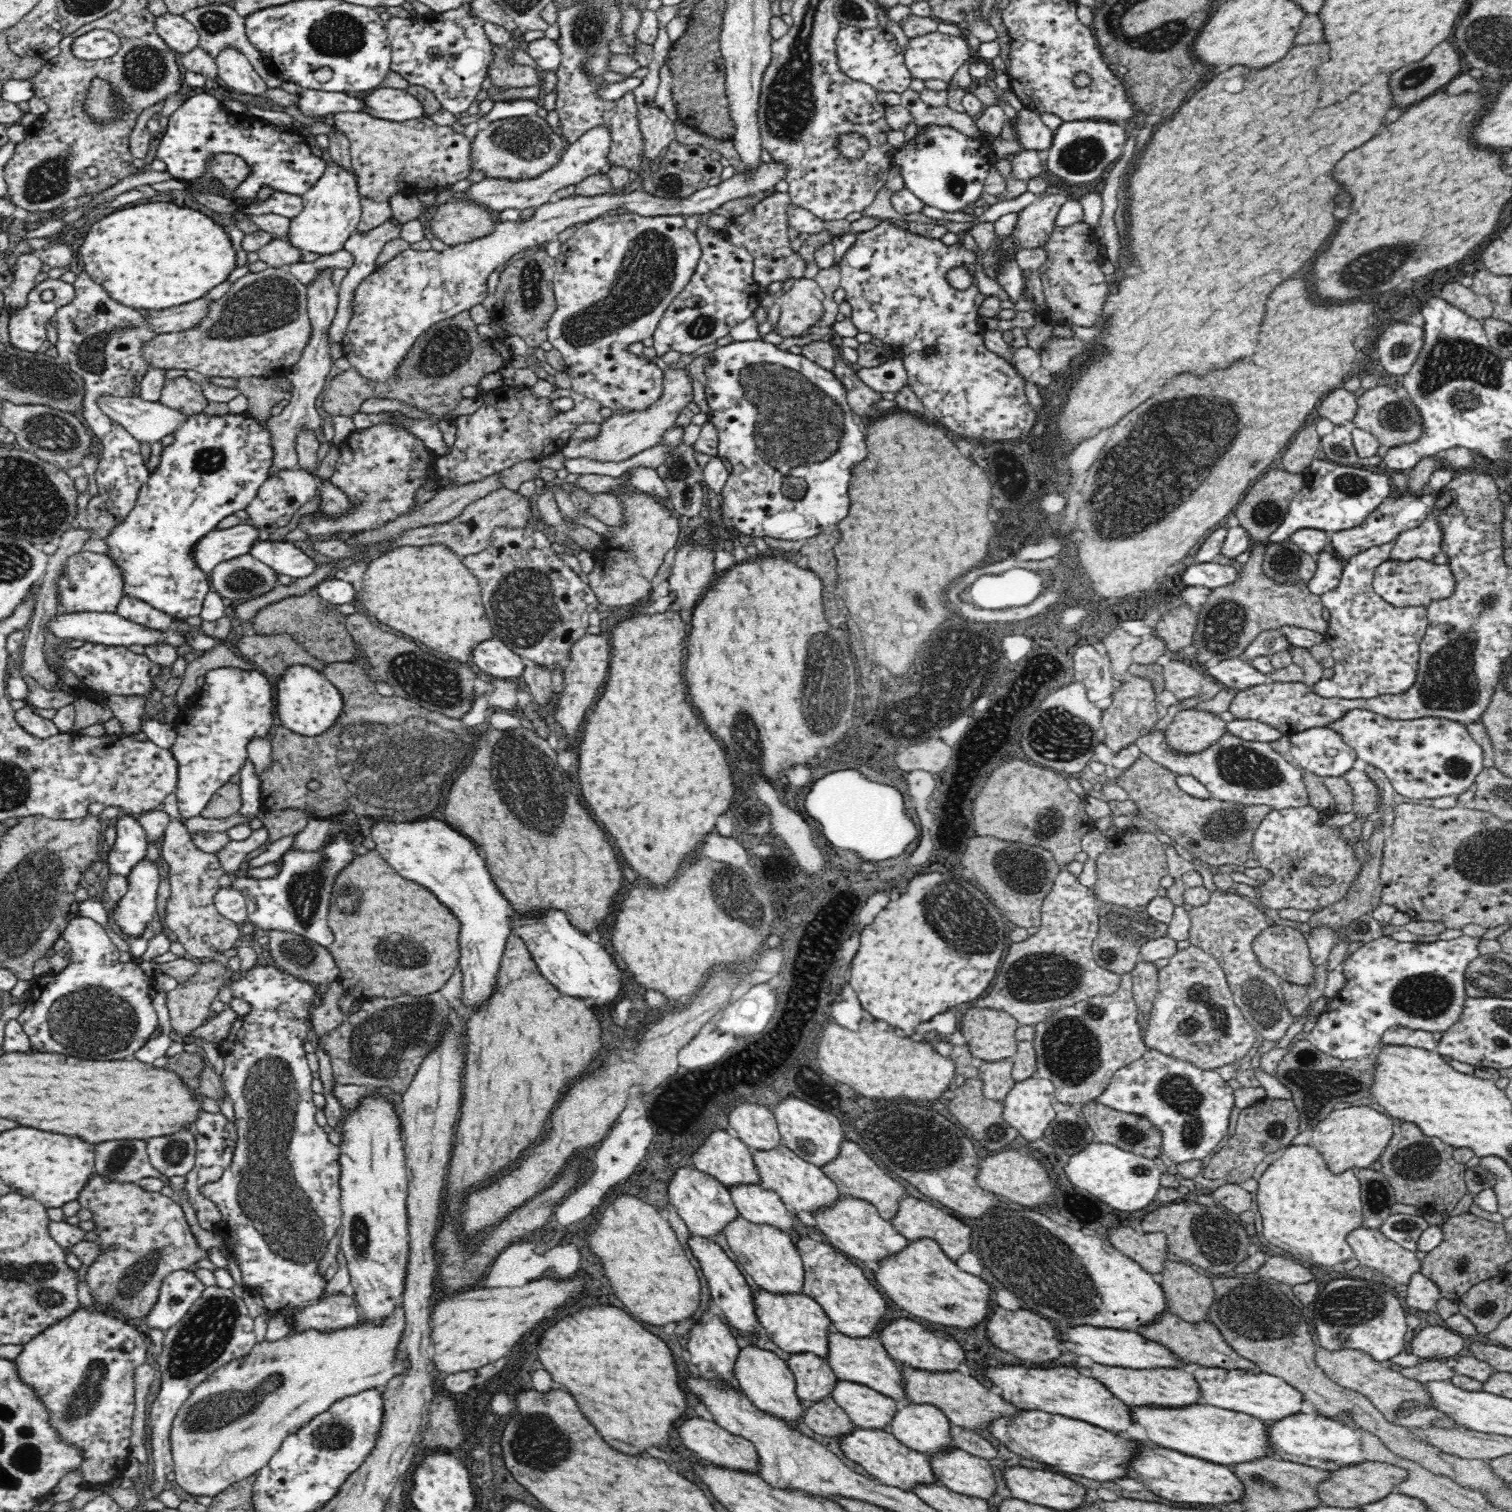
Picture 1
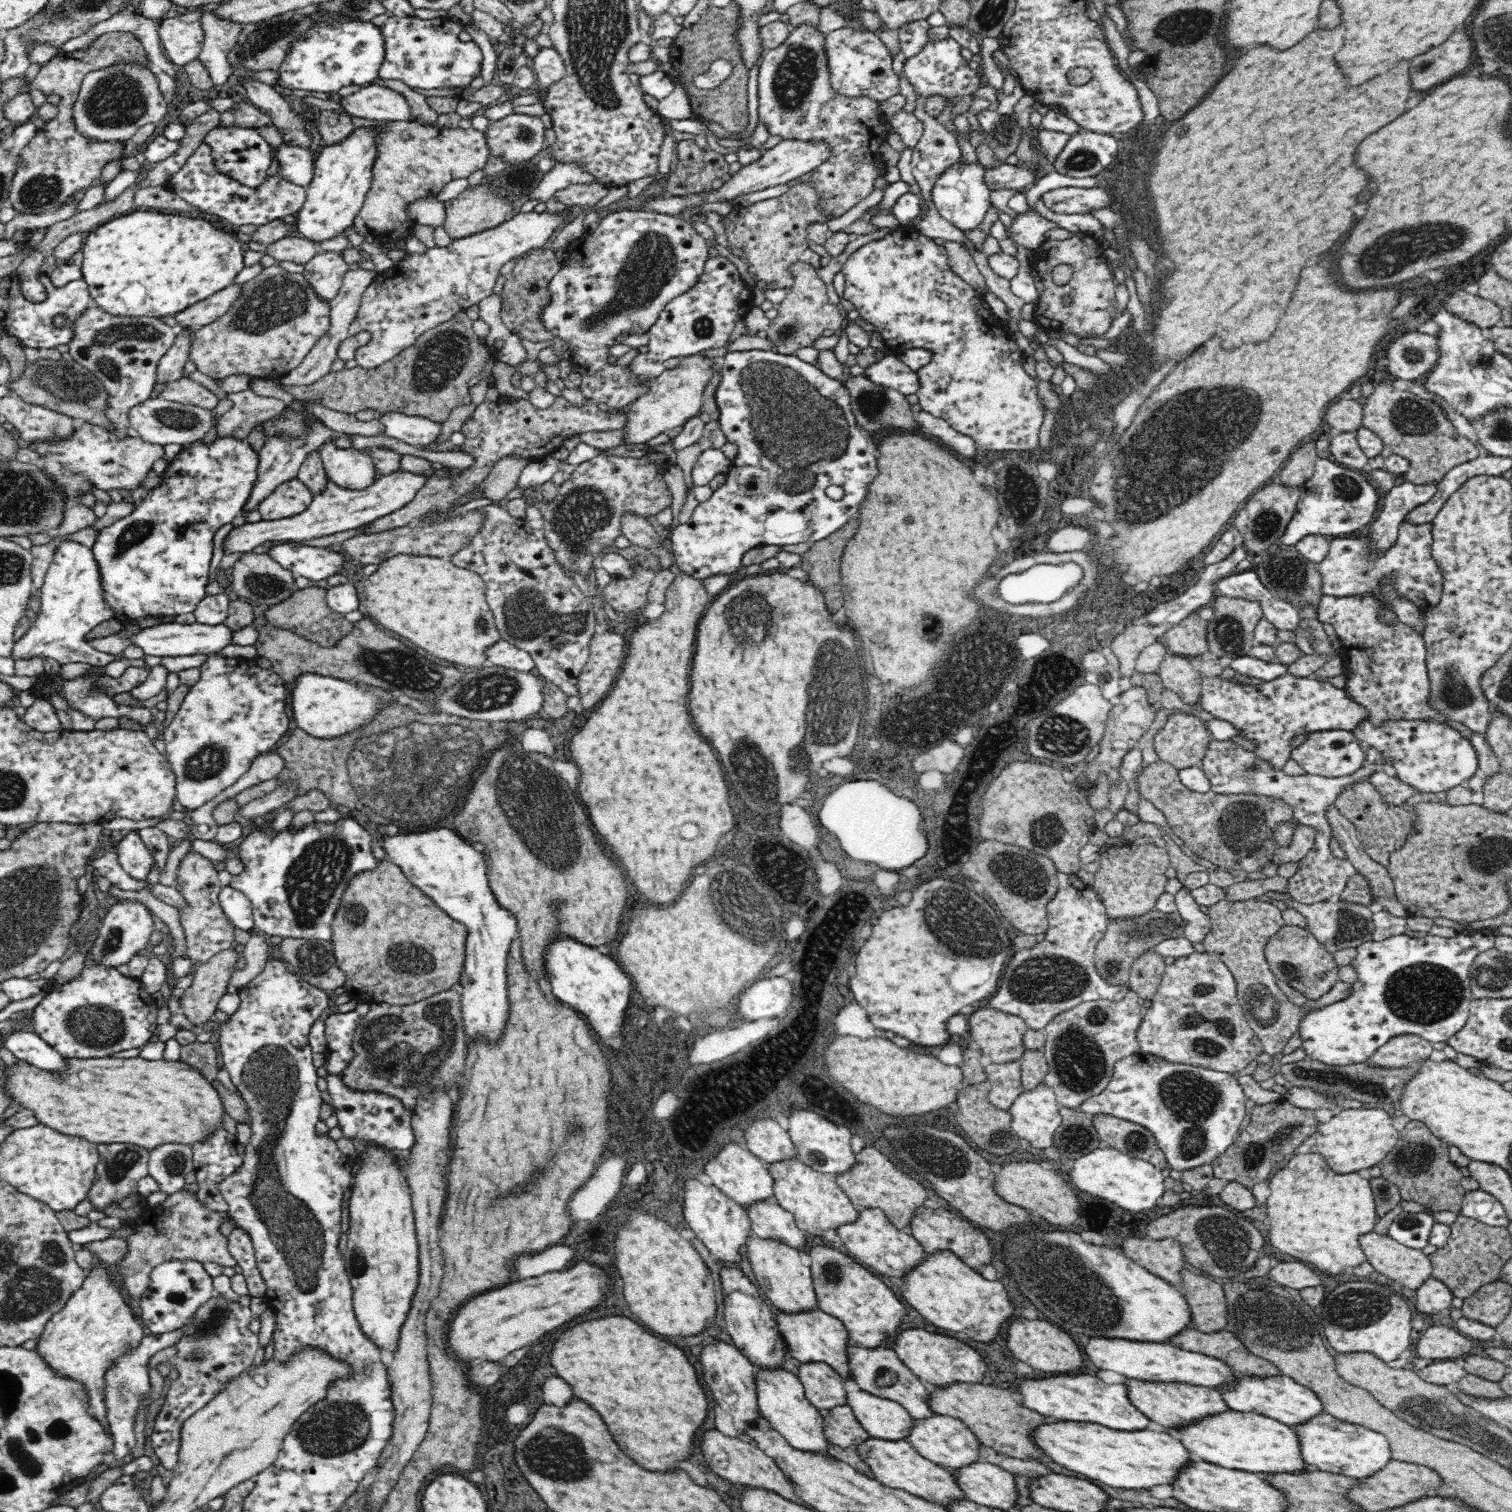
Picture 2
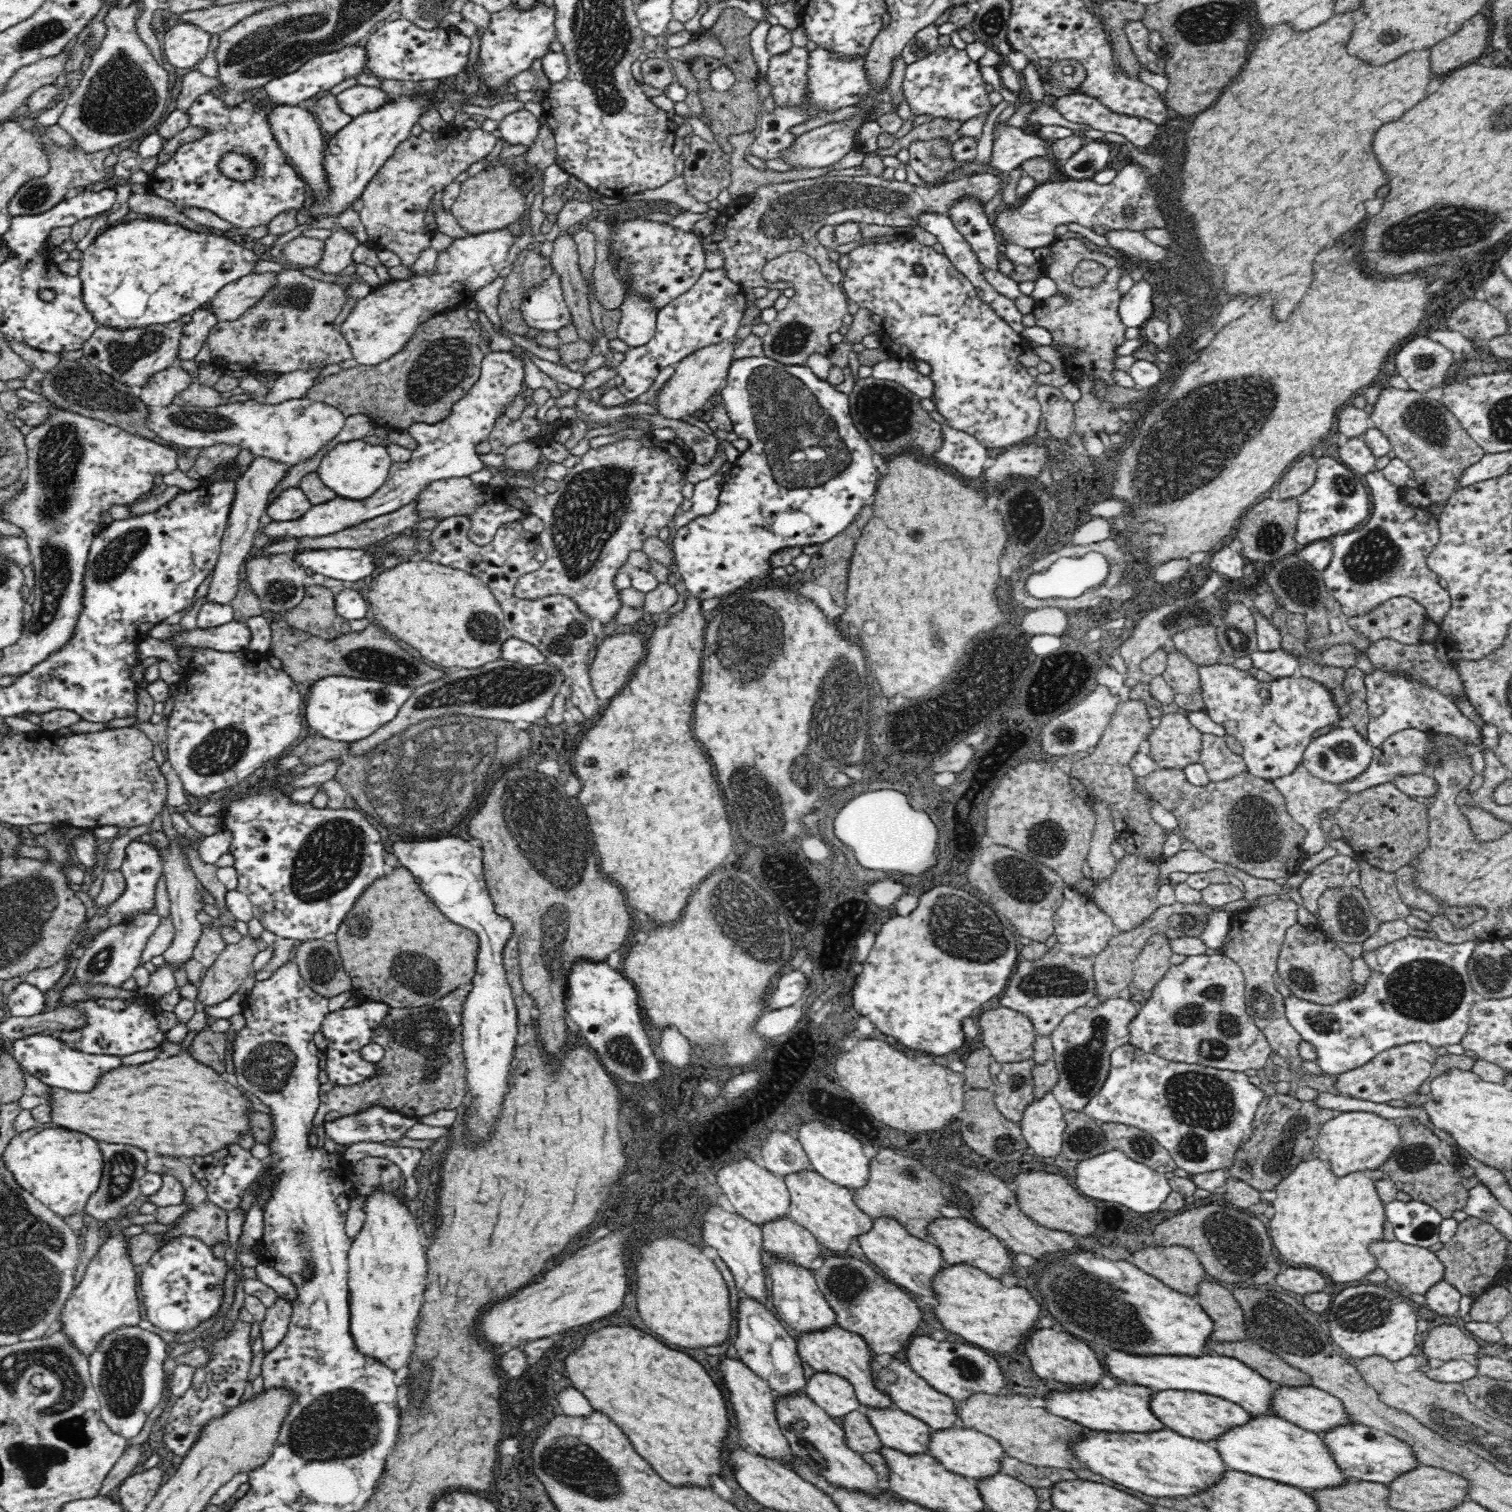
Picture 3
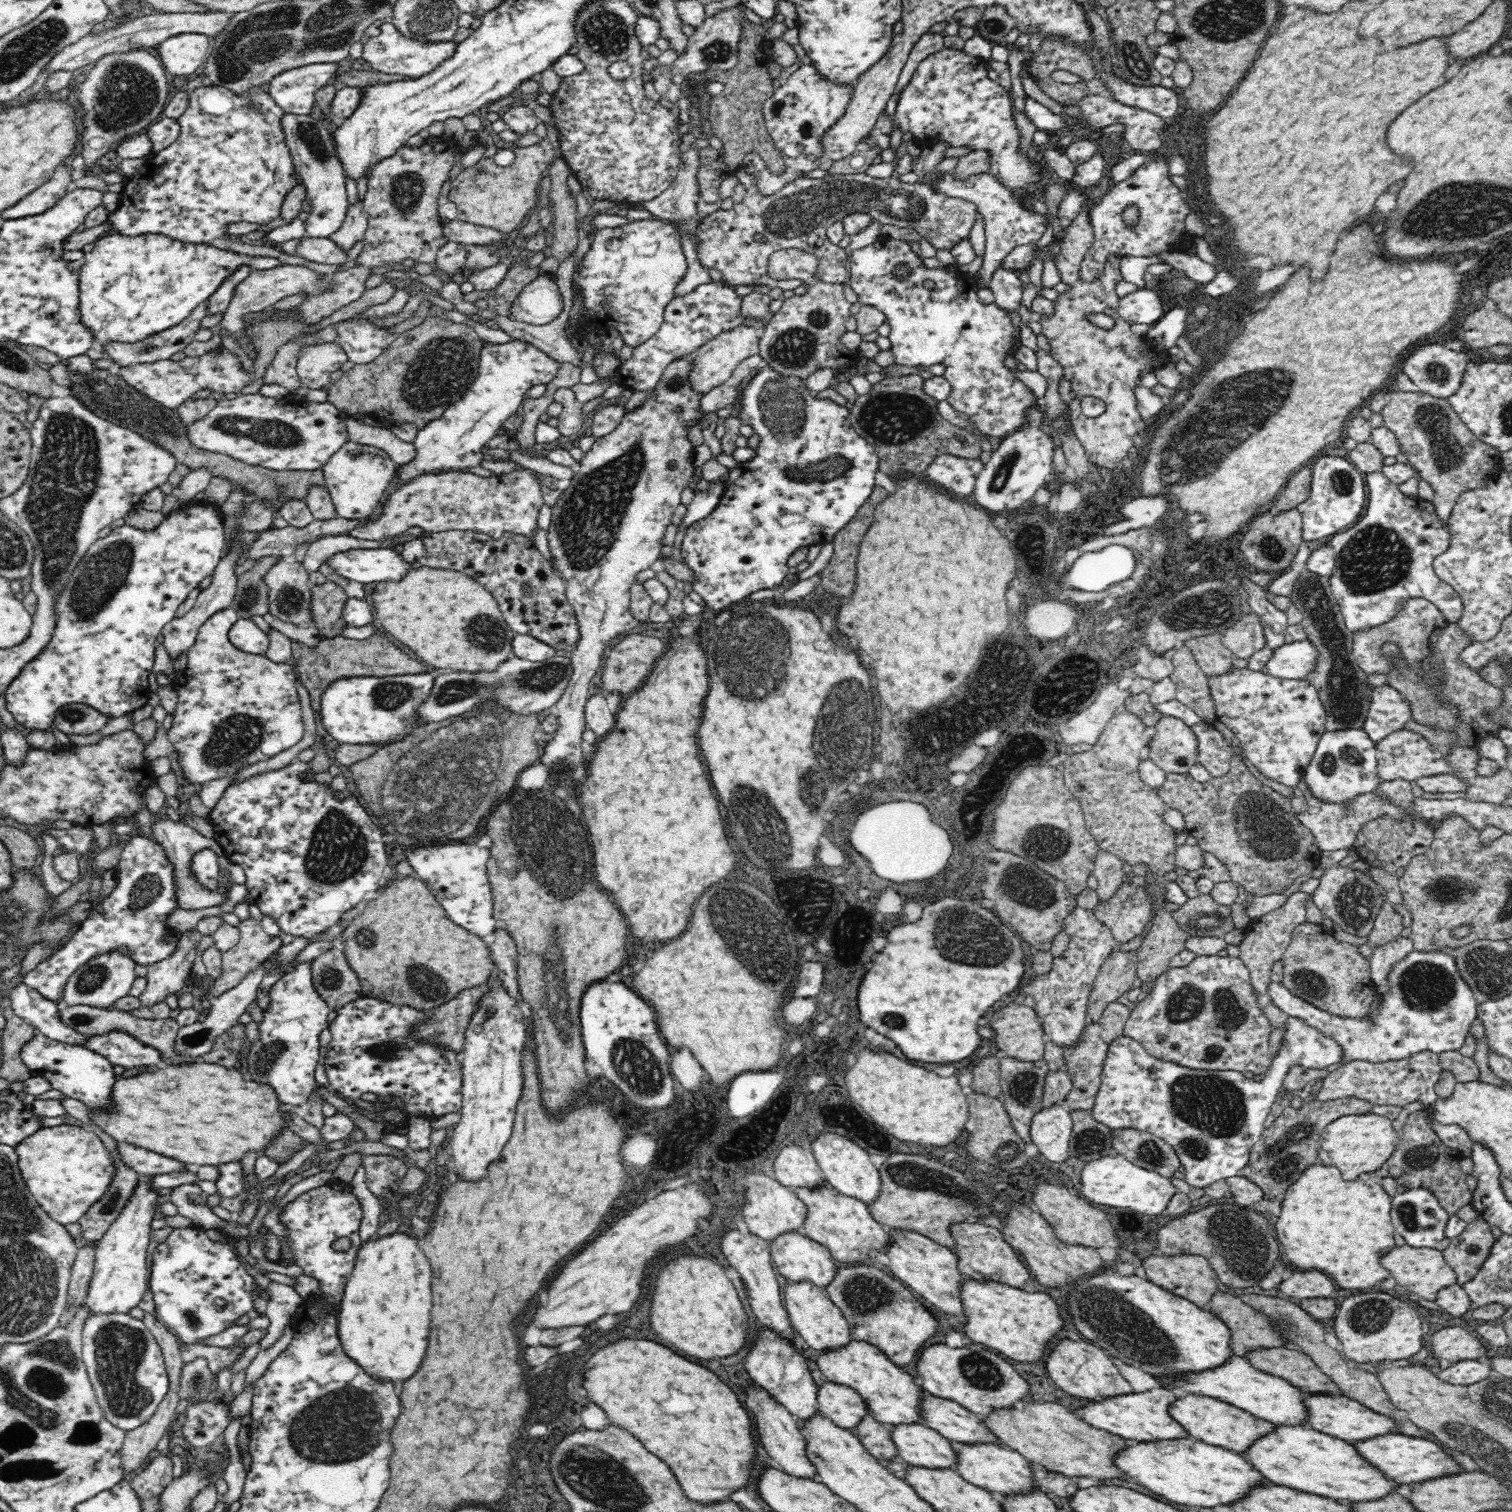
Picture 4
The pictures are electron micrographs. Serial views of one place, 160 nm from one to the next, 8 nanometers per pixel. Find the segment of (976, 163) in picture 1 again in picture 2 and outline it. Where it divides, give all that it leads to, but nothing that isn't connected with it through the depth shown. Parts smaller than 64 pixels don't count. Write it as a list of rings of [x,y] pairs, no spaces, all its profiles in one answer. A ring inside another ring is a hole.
[[[956,162],[950,170],[946,170],[938,178],[938,182],[932,190],[932,199],[934,199],[934,204],[940,216],[960,230],[968,230],[968,232],[976,230],[982,224],[982,220],[984,220],[984,216],[991,206],[990,189],[983,181],[984,171],[984,167],[976,166],[974,162]]]

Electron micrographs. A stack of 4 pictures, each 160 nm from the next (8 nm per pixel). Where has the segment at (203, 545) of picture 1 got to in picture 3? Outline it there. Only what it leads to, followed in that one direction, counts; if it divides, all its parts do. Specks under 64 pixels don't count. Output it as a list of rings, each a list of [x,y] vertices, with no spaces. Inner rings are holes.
[[[489,350],[482,357],[478,380],[452,405],[449,415],[444,420],[436,424],[412,424],[408,428],[409,434],[418,443],[416,450],[411,452],[411,457],[407,461],[391,464],[386,482],[371,498],[356,502],[337,496],[327,504],[312,506],[299,520],[273,521],[263,528],[260,534],[281,539],[328,536],[406,506],[426,488],[428,483],[435,480],[470,476],[474,472],[480,472],[487,465],[480,460],[476,446],[488,440],[496,420],[504,416],[506,408],[516,400],[516,396],[528,391],[524,382],[527,375],[524,366],[526,366],[524,358],[516,356],[512,350],[507,352]]]

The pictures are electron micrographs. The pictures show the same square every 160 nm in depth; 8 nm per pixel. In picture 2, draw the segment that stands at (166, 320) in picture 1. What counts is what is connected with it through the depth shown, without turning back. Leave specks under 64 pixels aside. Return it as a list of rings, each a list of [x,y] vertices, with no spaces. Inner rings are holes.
[[[245,283],[232,284],[216,292],[212,297],[194,303],[186,310],[178,312],[174,316],[176,322],[178,322],[178,328],[190,327],[196,330],[199,327],[216,322],[216,320],[226,315],[226,312],[230,312],[231,308],[239,302],[244,290]]]

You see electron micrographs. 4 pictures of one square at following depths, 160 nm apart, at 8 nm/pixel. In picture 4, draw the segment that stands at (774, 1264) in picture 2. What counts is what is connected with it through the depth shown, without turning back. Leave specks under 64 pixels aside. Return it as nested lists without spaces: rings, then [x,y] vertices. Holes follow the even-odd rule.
[[[808,1281],[803,1283],[787,1283],[784,1286],[784,1307],[787,1308],[792,1325],[804,1338],[810,1348],[820,1354],[838,1351],[852,1343],[851,1324],[844,1313],[832,1302],[824,1289],[818,1288]]]

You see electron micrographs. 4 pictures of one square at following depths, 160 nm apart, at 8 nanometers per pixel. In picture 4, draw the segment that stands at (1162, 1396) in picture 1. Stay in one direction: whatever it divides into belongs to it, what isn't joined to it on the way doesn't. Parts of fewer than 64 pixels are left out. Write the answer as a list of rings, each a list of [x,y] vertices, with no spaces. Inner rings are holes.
[[[1189,1393],[1186,1396],[1181,1396],[1171,1407],[1171,1413],[1188,1430],[1189,1436],[1194,1440],[1216,1445],[1216,1447],[1240,1455],[1248,1453],[1255,1447],[1257,1440],[1278,1430],[1277,1424],[1262,1420],[1241,1408],[1204,1394]]]

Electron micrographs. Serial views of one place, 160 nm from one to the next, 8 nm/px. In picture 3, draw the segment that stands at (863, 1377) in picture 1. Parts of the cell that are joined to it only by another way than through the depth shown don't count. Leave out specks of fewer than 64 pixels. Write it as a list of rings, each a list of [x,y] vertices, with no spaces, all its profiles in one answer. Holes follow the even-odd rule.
[[[894,1357],[888,1367],[882,1367],[877,1360],[874,1360],[872,1368],[877,1372],[878,1382],[891,1393],[897,1408],[906,1414],[925,1422],[934,1431],[948,1431],[950,1428],[962,1426],[959,1412],[956,1411],[957,1402],[932,1388],[911,1369],[905,1360]]]

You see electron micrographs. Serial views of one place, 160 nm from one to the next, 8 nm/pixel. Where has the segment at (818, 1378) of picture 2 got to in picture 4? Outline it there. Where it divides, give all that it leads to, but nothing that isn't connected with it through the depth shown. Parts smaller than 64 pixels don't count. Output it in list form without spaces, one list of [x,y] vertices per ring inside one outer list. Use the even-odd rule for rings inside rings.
[[[828,1381],[819,1387],[819,1414],[844,1430],[857,1428],[869,1416],[868,1405],[853,1389]]]

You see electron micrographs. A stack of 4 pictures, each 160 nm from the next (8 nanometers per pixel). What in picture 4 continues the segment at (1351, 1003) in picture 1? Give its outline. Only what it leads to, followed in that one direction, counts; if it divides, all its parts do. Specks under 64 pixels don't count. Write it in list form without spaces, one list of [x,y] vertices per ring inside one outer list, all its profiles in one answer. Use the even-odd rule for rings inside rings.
[[[1414,950],[1412,954],[1406,956],[1406,960],[1398,962],[1394,971],[1391,971],[1391,992],[1382,995],[1385,1002],[1380,1007],[1378,1007],[1378,1002],[1375,1002],[1373,1012],[1364,1019],[1332,1017],[1312,1004],[1296,997],[1290,990],[1286,989],[1283,982],[1271,981],[1267,988],[1266,995],[1277,1008],[1280,1008],[1280,1011],[1288,1016],[1304,1017],[1308,1023],[1336,1039],[1344,1048],[1344,1062],[1362,1059],[1382,1063],[1408,1059],[1408,1056],[1414,1056],[1422,1052],[1439,1054],[1441,1052],[1458,1051],[1464,1046],[1472,1022],[1478,1018],[1478,1005],[1476,1005],[1474,994],[1456,971],[1453,956],[1450,956],[1447,952],[1428,952],[1426,954]]]

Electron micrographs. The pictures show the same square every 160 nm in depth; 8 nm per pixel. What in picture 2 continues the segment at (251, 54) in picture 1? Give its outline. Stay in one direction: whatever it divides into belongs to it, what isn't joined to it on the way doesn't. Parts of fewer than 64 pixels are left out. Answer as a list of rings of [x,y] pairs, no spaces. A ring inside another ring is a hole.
[[[214,12],[204,15],[201,24],[205,38],[198,60],[208,70],[213,85],[227,84],[228,78],[234,74],[232,65],[228,63],[228,52],[236,46],[242,25],[224,23]]]

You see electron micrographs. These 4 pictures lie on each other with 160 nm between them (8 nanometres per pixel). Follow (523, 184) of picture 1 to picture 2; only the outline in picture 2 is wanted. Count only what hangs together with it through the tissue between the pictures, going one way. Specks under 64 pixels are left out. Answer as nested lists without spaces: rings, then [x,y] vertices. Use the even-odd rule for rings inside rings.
[[[556,163],[550,171],[544,174],[544,178],[538,182],[538,186],[534,188],[534,192],[528,198],[538,200],[538,202],[547,202],[557,190],[574,184],[592,184],[595,181],[593,176],[582,172],[576,164]]]

